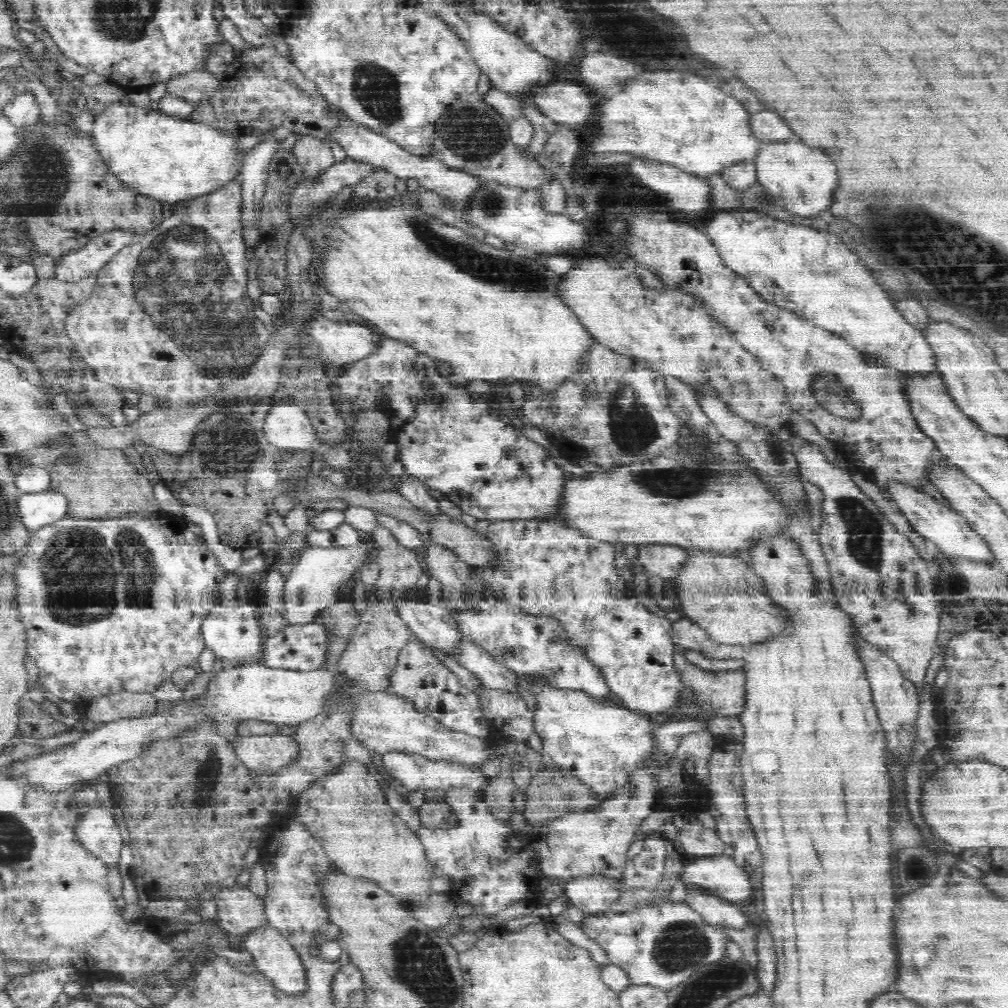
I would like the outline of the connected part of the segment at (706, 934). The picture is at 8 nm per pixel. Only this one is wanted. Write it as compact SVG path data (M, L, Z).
M660 900L658 903L636 908L624 914L603 912L590 915L582 924L584 933L598 942L610 960L609 964L618 965L632 977L634 985L650 985L667 991L686 982L698 968L720 962L727 957L728 944L732 942L727 929L706 922L700 913L688 901L673 902Z

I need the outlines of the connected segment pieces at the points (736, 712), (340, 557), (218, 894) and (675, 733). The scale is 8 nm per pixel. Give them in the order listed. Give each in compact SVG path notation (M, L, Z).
M682 654L675 656L676 667L683 671L685 682L694 685L696 690L703 694L703 698L708 698L712 702L713 708L719 710L719 716L740 717L747 710L748 700L748 676L747 671L730 670L721 671L718 674L704 672L704 670L690 664Z
M370 542L356 548L334 548L309 545L296 555L283 588L282 612L288 625L304 625L316 622L323 609L330 606L336 599L340 586L350 579L357 570L360 561L372 553Z
M236 882L236 884L230 888L215 891L210 896L214 896L214 900L217 902L216 918L220 926L224 927L230 936L243 938L254 930L271 927L270 919L268 919L267 910L265 909L264 896L254 894L254 892L248 888L248 885L243 886Z
M681 717L679 720L665 721L657 727L656 742L668 750L673 750L676 740L690 733L710 733L708 721L700 717Z

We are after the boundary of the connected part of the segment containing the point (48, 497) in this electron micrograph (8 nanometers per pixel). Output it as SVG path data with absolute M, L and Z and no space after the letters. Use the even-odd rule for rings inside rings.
M56 489L22 494L19 500L20 519L28 529L36 530L68 516L68 495Z

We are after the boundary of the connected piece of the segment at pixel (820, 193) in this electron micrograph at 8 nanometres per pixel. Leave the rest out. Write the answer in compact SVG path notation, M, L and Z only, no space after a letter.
M788 139L767 142L754 162L759 182L774 205L800 216L816 216L834 203L834 190L840 180L838 168L820 148L810 148Z

